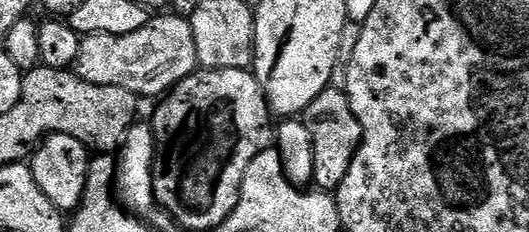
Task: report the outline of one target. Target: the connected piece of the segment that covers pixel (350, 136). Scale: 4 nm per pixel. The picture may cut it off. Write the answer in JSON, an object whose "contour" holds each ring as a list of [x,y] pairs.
{"contour":[[[325,87],[314,98],[312,105],[306,107],[304,122],[312,137],[313,186],[327,193],[337,192],[340,181],[344,181],[344,173],[348,173],[348,165],[352,165],[352,157],[356,157],[358,146],[362,143],[362,126],[360,121],[356,121],[356,113],[352,113],[346,92]]]}

